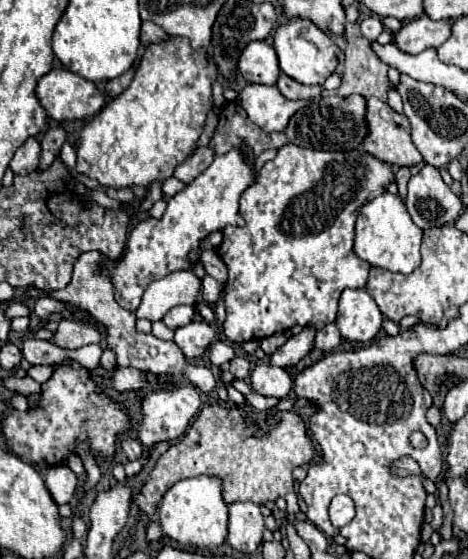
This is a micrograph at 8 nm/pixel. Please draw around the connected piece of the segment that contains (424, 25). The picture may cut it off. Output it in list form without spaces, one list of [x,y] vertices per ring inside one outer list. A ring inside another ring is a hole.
[[[418,16],[400,28],[396,46],[406,54],[420,54],[430,46],[440,48],[450,34],[452,26],[448,20],[430,20],[428,16]]]

